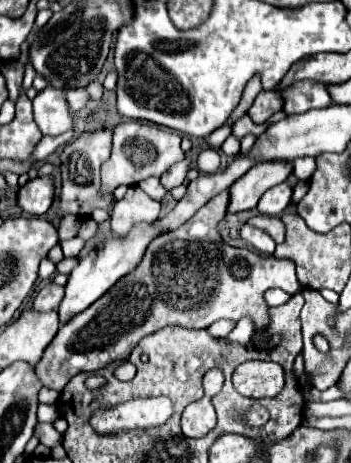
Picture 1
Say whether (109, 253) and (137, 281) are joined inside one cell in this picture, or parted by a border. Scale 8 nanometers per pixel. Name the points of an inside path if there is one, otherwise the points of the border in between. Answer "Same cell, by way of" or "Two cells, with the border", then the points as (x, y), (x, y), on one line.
Two cells, with the border (87, 308), (96, 303), (97, 299), (100, 299), (119, 279), (135, 270), (135, 267), (143, 258), (149, 243), (155, 237), (162, 235), (163, 231)

